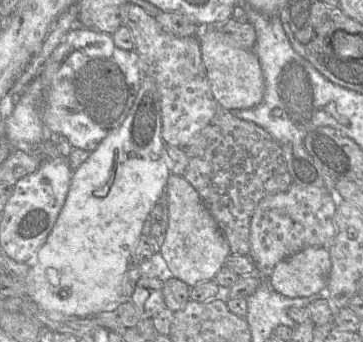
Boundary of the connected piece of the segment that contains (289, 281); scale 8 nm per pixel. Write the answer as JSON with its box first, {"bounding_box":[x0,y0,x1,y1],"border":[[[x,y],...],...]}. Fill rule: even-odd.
{"bounding_box":[270,247,332,298],"border":[[[308,247],[280,261],[270,277],[273,289],[290,298],[320,293],[332,270],[329,250]]]}

